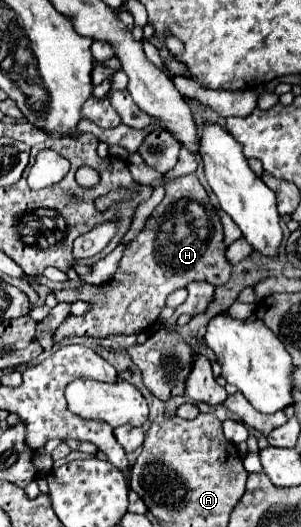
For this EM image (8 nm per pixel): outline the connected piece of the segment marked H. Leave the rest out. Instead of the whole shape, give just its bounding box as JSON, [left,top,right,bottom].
[54,183,232,343]

